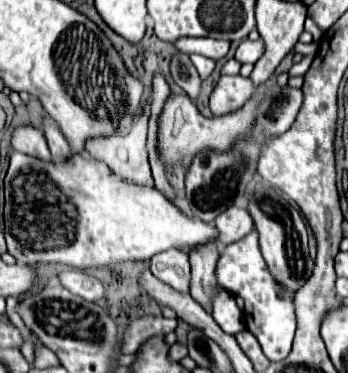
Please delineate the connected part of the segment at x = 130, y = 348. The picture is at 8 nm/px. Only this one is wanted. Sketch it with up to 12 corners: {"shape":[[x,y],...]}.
{"shape":[[141,317],[123,337],[123,353],[137,353],[155,337],[175,331],[177,319]]}

